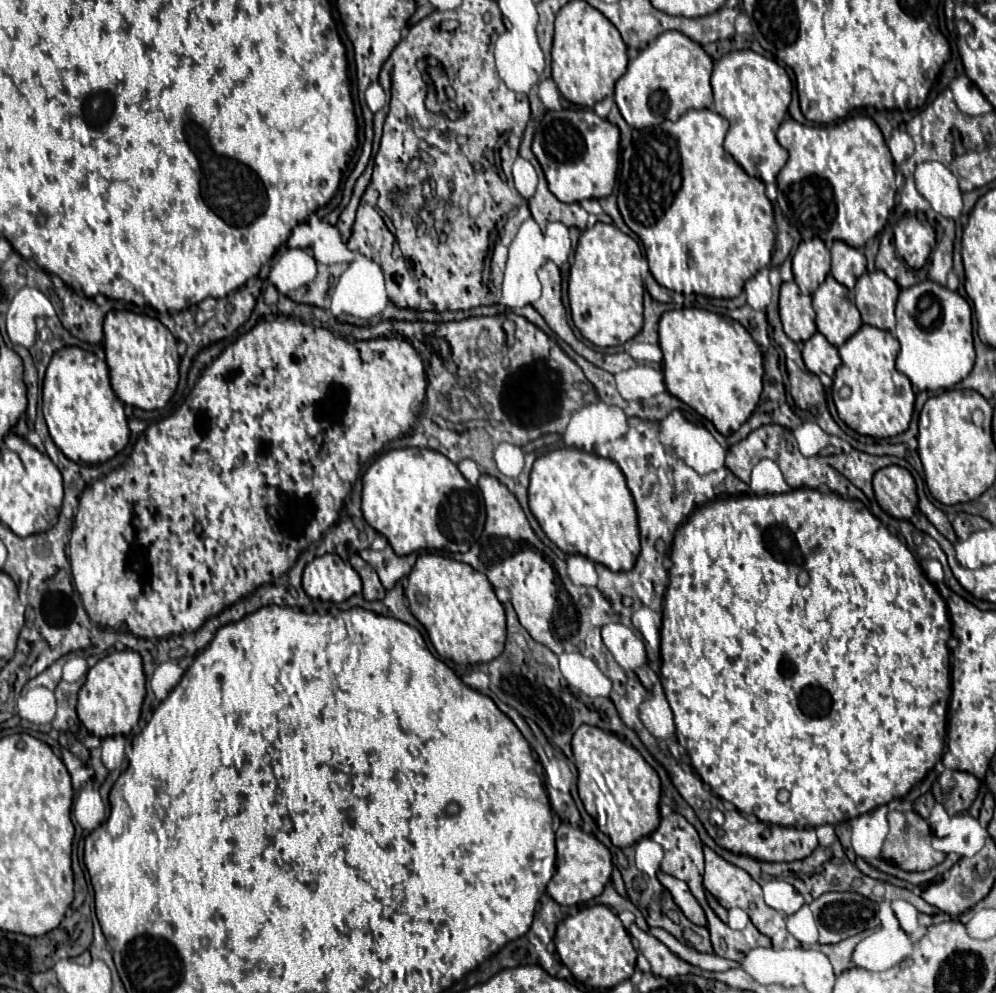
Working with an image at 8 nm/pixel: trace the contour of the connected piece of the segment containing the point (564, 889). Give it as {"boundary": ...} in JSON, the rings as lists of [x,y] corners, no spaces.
{"boundary":[[[565,822],[559,826],[557,830],[557,872],[547,886],[547,894],[557,904],[569,906],[569,904],[587,902],[591,898],[601,896],[603,888],[611,880],[611,872],[613,872],[611,852],[603,842],[599,842],[593,834],[587,834],[581,828],[573,828]]]}

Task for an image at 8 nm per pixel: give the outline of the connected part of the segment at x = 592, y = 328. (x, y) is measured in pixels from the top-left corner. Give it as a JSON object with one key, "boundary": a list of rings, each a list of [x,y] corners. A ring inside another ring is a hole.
{"boundary":[[[597,222],[595,226],[587,228],[579,236],[579,244],[575,250],[575,260],[571,264],[569,272],[569,308],[571,308],[571,318],[577,326],[577,330],[595,346],[607,348],[607,346],[619,346],[631,340],[643,326],[643,280],[639,272],[641,264],[641,248],[639,244],[623,234],[617,226],[613,224],[603,224]]]}

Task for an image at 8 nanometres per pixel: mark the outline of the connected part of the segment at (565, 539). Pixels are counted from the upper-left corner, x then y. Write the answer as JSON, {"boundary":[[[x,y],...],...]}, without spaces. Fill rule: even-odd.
{"boundary":[[[575,448],[549,452],[535,460],[529,508],[547,538],[565,554],[581,554],[609,570],[629,570],[639,556],[639,528],[625,476],[611,460]]]}

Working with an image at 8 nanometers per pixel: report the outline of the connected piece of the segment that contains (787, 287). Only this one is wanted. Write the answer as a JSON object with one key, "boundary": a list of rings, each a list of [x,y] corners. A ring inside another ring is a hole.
{"boundary":[[[783,282],[779,296],[779,314],[785,334],[795,344],[803,344],[817,332],[811,296],[801,294],[795,282]]]}

